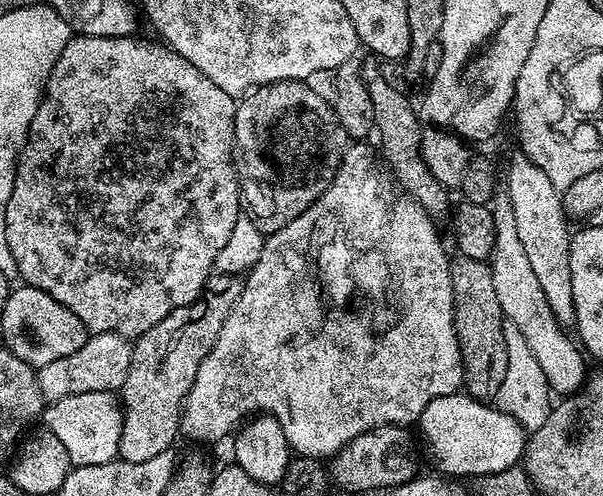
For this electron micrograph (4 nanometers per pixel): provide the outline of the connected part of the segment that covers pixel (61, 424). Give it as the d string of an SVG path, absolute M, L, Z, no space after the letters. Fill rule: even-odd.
M88 392L52 401L44 409L43 424L63 442L73 466L99 466L103 462L118 459L124 417L125 413L114 393Z

